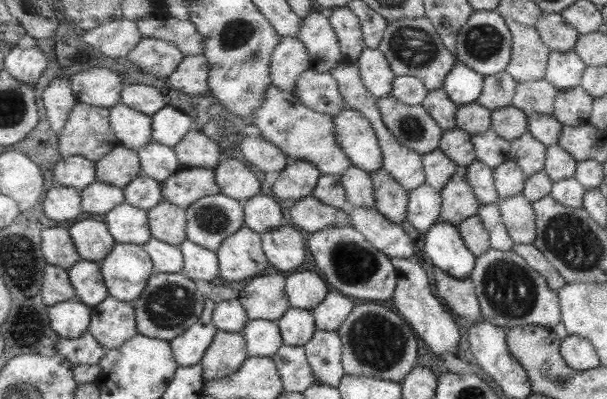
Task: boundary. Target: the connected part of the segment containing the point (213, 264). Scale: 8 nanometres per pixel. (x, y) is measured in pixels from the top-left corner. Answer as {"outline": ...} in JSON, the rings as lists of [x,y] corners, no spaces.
{"outline":[[[184,241],[179,245],[184,253],[184,273],[194,280],[213,281],[220,275],[220,258],[215,250]]]}

